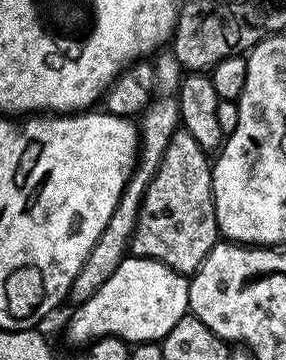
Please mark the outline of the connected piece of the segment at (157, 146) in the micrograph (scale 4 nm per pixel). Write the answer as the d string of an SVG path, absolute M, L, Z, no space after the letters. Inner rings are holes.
M161 51L155 57L154 76L158 81L159 95L144 109L138 120L140 150L136 158L136 169L132 172L128 185L122 190L122 198L118 198L118 206L114 206L114 214L110 214L110 222L106 222L106 230L102 230L98 242L94 242L92 253L86 258L82 270L78 270L70 286L68 300L73 305L84 304L90 298L94 298L94 294L98 294L98 289L108 281L110 274L114 274L114 270L118 270L125 263L130 252L130 241L138 222L142 198L154 174L160 168L162 154L166 154L166 146L170 138L176 133L177 128L181 127L180 101L176 95L182 79L182 69L178 58L173 56L171 51ZM160 92L164 96L160 96Z

